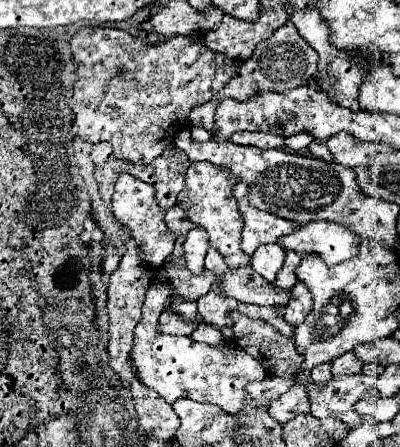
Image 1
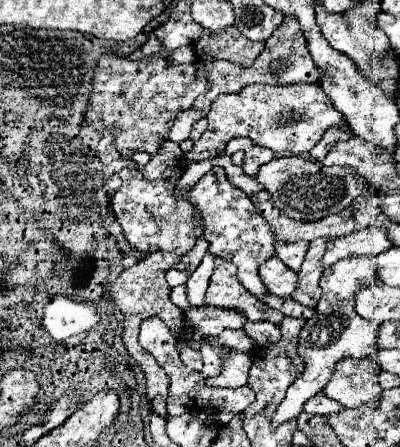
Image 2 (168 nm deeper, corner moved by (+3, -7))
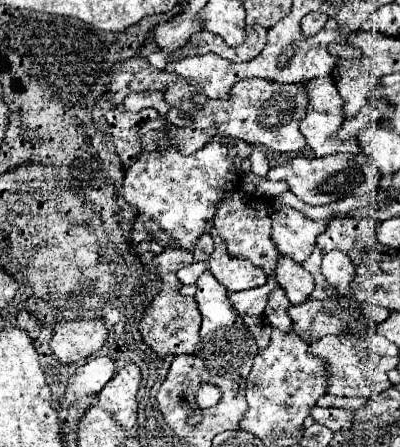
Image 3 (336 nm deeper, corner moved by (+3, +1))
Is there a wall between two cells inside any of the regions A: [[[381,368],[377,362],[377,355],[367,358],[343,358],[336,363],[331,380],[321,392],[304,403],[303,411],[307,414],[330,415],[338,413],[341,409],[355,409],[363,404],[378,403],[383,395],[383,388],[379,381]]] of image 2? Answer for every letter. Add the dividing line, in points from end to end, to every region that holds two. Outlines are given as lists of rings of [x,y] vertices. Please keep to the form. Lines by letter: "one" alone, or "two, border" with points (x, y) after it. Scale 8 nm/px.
A: two, border (321, 392), (333, 399), (345, 407)

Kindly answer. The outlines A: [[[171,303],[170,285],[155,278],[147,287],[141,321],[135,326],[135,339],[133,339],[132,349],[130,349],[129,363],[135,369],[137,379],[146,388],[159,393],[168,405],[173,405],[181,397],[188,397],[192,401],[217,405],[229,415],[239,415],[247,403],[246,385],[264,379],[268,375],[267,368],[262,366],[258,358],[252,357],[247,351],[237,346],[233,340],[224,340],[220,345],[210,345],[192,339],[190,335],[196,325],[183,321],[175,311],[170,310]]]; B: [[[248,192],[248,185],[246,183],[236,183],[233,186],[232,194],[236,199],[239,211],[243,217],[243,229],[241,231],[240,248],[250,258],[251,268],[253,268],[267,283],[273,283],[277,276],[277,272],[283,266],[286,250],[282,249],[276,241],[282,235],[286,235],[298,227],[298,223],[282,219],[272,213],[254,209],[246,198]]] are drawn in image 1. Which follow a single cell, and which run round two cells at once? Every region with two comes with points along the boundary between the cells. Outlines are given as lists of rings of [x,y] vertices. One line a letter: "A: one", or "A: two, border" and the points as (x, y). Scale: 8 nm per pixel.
A: two, border (168, 309), (157, 318), (156, 330), (162, 333), (189, 336)
B: two, border (275, 243), (263, 243), (250, 258)

